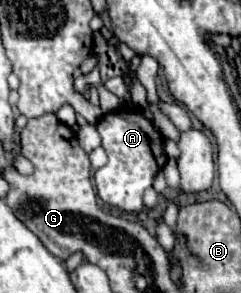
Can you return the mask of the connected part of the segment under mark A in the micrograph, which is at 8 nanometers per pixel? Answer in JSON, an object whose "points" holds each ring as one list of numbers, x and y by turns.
{"points":[[128,107,102,115,96,129,98,129,98,135,102,137,102,147,108,155,108,163,104,167,96,169,96,173,94,173,98,197,104,203,118,207,122,211,128,211,128,213,142,211,138,214,138,219,147,220,148,216,142,210,144,209,144,203,142,203,144,191,148,187,152,187,152,183,154,183,154,191,158,195,162,195,162,191,166,189,166,179,160,171,166,165,164,135,154,127,154,123,150,119,144,117,144,113,128,109]]}

